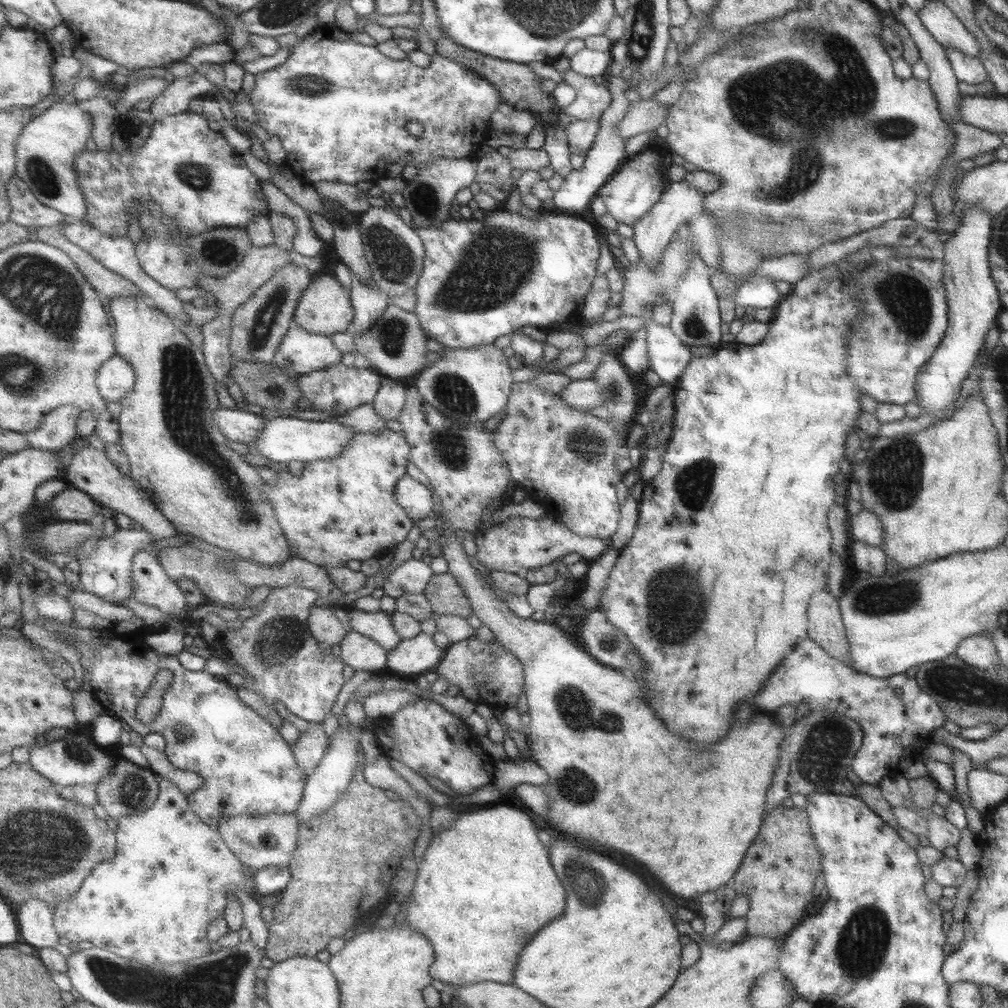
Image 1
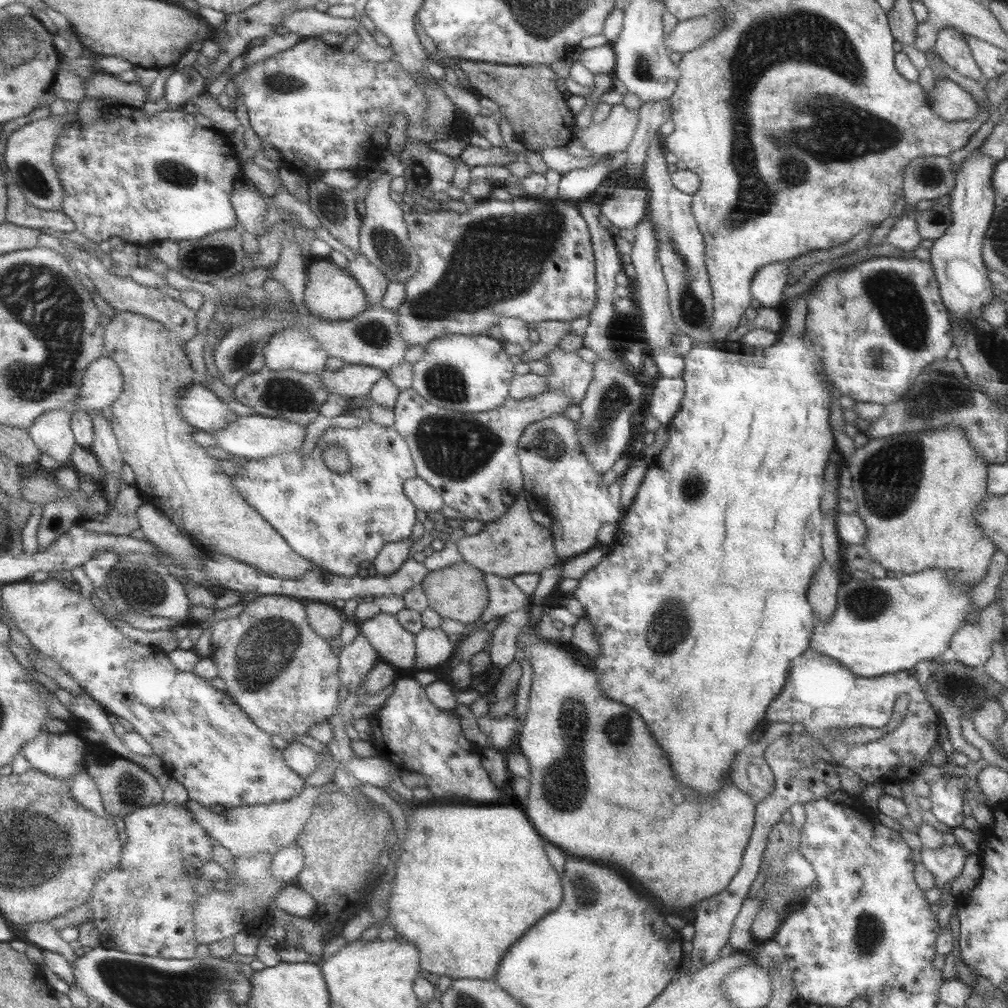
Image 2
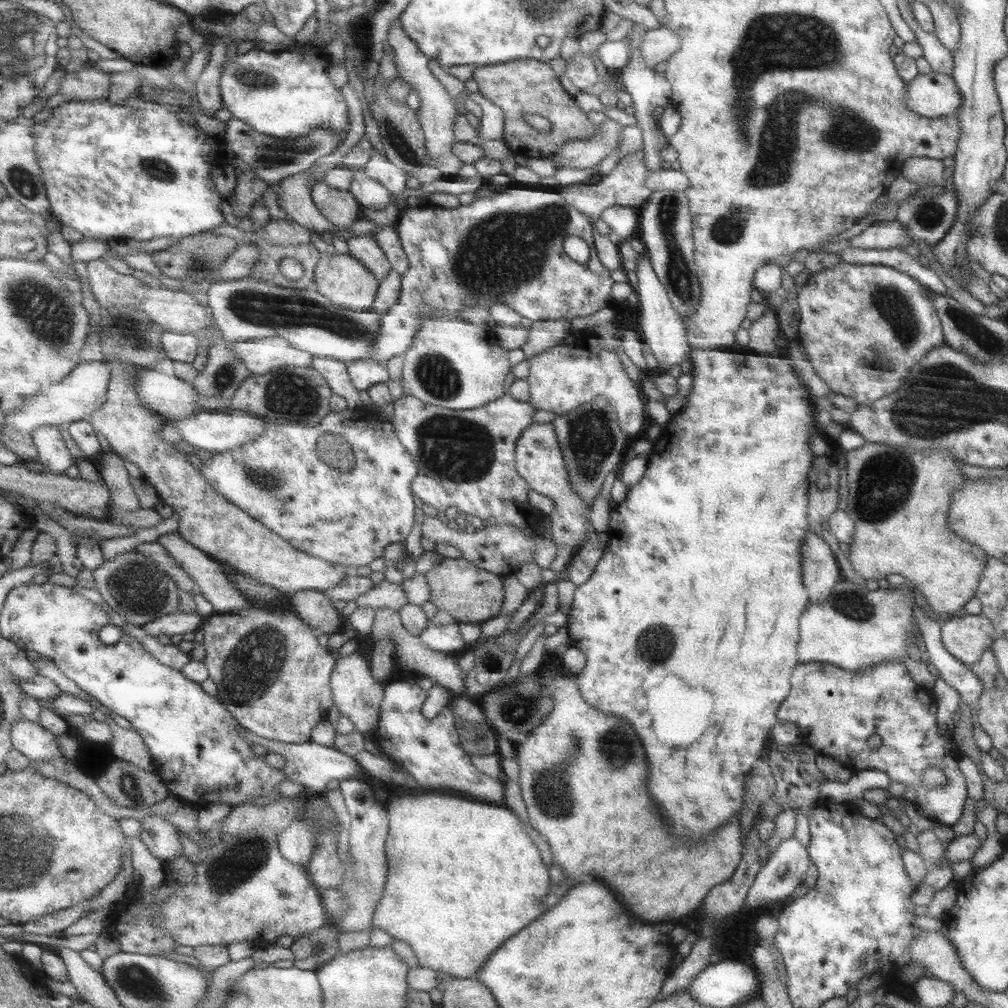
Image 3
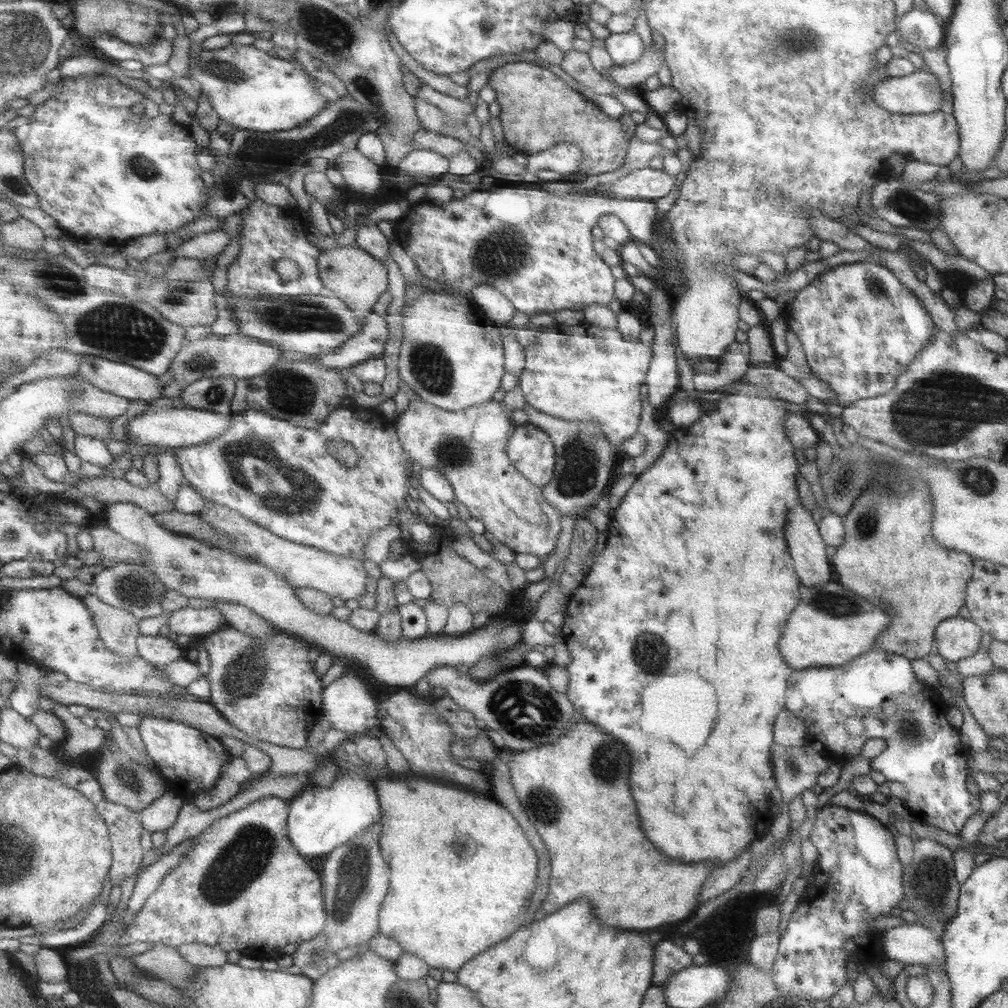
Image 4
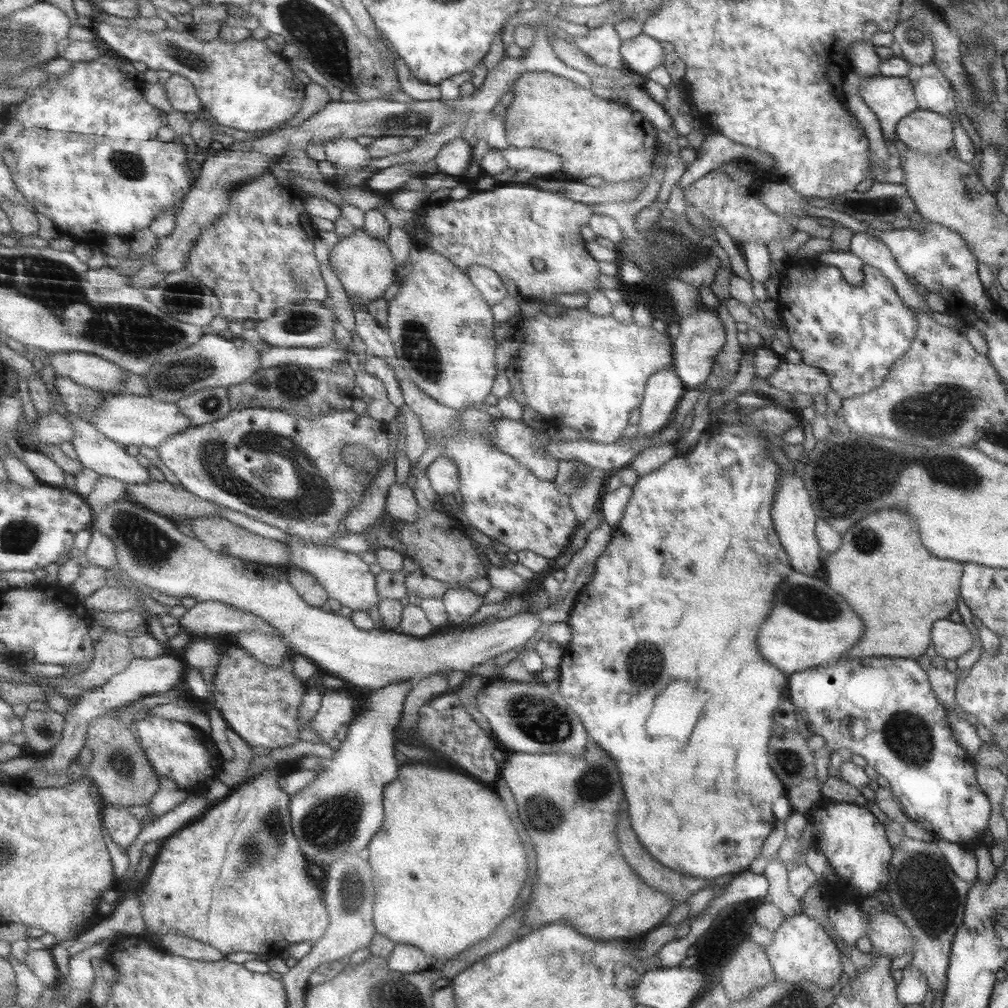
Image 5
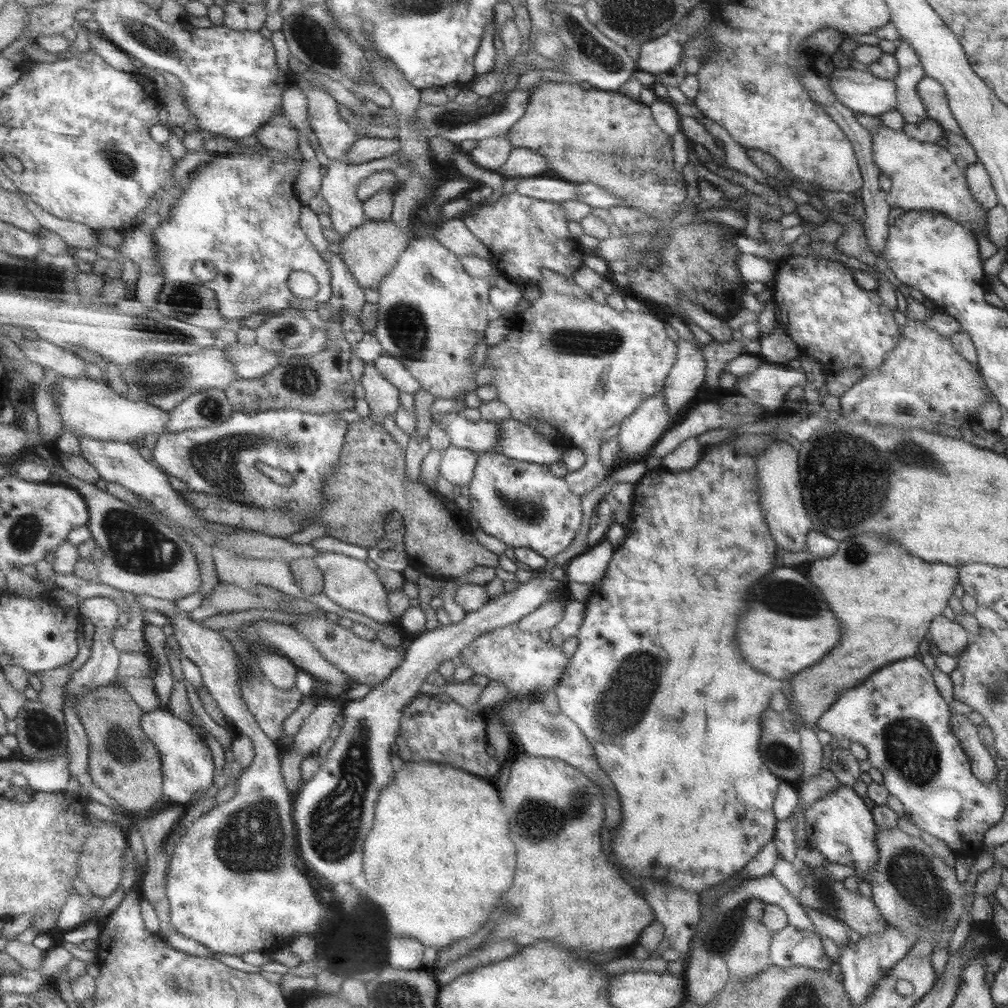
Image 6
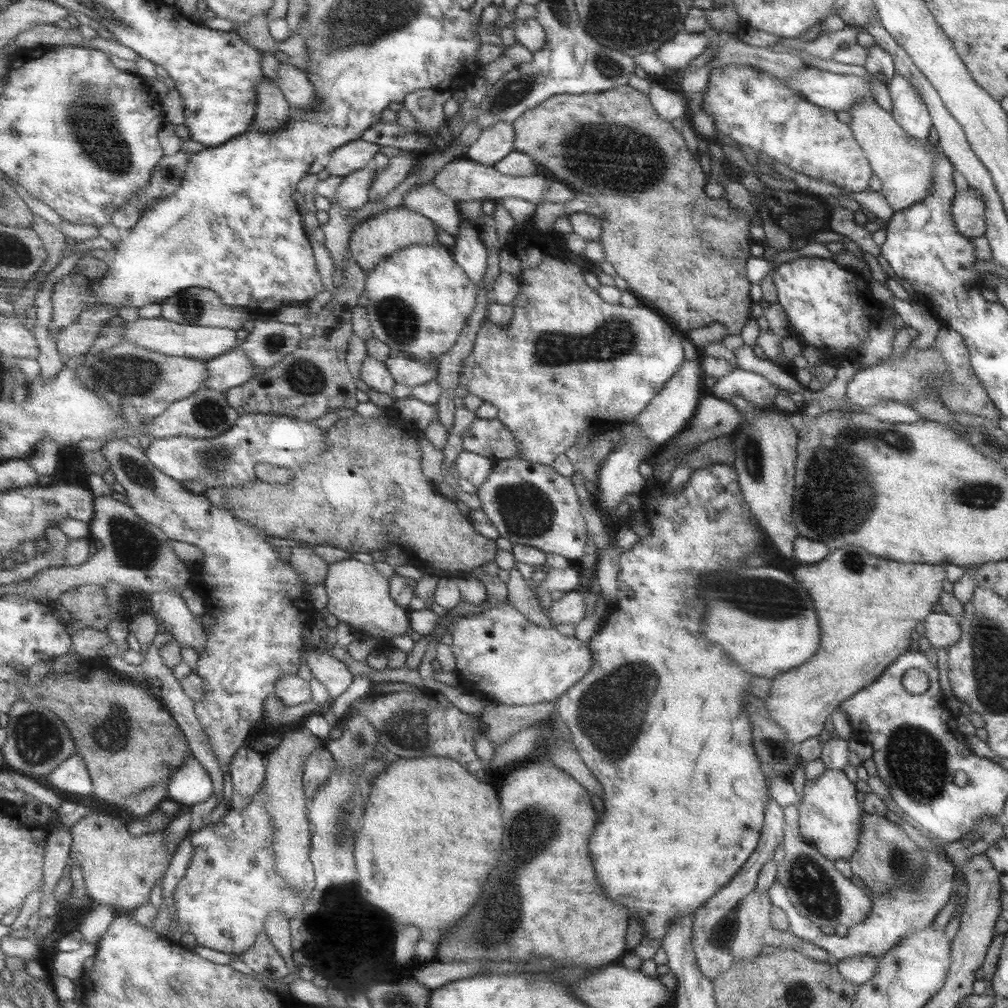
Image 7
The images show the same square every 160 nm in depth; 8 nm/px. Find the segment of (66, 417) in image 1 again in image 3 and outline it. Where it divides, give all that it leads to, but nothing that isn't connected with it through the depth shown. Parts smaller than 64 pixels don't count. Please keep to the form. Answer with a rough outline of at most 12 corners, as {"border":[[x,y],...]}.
{"border":[[42,425],[33,432],[41,460],[67,474],[77,459],[65,426]]}

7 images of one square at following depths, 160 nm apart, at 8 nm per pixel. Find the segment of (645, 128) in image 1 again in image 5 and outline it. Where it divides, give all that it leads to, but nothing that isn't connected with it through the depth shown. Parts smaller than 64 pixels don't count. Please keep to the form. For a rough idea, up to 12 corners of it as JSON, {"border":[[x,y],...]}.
{"border":[[540,148],[502,150],[511,166],[534,174],[565,170],[565,158]]}

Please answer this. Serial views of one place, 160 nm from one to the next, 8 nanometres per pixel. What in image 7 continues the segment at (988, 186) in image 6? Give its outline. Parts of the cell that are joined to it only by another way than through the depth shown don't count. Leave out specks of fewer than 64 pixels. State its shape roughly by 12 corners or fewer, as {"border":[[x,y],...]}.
{"border":[[974,187],[955,192],[958,234],[985,236],[986,205]]}

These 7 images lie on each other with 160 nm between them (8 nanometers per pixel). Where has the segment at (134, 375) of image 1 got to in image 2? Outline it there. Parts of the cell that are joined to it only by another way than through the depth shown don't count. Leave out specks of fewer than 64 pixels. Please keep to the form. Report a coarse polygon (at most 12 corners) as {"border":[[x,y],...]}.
{"border":[[114,358],[94,362],[78,411],[112,407],[124,394]]}

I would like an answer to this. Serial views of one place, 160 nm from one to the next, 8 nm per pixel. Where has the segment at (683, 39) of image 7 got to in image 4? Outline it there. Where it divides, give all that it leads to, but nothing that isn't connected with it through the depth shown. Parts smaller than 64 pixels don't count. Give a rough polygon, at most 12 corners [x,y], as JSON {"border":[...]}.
{"border":[[635,31],[610,33],[605,46],[618,66],[635,63],[644,43]]}

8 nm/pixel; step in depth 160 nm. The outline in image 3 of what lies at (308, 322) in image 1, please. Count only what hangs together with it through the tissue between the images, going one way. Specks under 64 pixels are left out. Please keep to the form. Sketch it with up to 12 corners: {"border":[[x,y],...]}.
{"border":[[352,254],[319,263],[316,288],[333,305],[374,310],[381,283]]}

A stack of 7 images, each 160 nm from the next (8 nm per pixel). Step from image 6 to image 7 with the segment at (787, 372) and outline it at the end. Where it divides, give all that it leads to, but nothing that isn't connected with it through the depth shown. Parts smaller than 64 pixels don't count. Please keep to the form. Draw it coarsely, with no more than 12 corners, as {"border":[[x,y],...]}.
{"border":[[735,368],[710,388],[728,401],[742,396],[759,410],[776,407],[779,386]]}

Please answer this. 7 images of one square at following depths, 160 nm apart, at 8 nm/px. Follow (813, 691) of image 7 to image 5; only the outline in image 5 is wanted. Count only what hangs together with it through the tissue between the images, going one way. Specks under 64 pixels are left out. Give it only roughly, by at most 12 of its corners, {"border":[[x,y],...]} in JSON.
{"border":[[900,510],[866,514],[821,577],[866,622],[844,657],[926,655],[965,563]]}

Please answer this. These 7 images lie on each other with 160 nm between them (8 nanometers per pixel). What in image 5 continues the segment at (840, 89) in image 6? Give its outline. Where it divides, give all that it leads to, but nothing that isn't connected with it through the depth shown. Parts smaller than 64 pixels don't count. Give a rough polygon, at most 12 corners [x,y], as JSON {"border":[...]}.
{"border":[[871,76],[863,101],[892,143],[895,126],[919,108],[907,76]]}

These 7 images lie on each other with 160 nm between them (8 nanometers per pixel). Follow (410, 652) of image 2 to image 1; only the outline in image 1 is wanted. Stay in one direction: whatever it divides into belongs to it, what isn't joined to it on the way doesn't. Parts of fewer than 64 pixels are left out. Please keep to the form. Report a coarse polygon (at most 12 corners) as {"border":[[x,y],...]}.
{"border":[[348,612],[352,630],[389,651],[404,640],[389,612]]}

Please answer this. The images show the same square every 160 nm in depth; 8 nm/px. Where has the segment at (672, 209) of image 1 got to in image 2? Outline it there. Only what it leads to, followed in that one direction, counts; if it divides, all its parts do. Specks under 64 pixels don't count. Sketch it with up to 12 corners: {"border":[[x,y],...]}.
{"border":[[646,215],[630,255],[644,341],[684,356],[694,342],[675,325]]}

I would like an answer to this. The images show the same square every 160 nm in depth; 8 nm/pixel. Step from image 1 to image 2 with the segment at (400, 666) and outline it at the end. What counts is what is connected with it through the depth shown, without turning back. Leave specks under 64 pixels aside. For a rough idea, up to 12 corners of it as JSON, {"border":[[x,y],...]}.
{"border":[[443,628],[417,634],[417,670],[454,658],[458,645]]}

